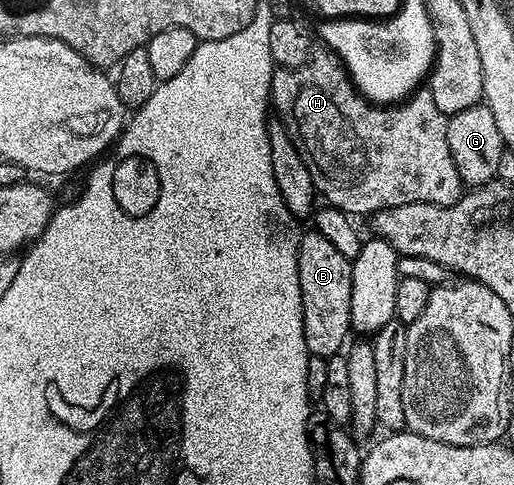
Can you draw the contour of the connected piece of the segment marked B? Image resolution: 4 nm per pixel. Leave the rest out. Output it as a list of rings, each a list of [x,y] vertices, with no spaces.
[[[319,231],[302,235],[297,248],[299,258],[299,290],[303,302],[303,330],[310,356],[336,356],[346,347],[351,336],[351,274],[353,261],[339,253]]]

